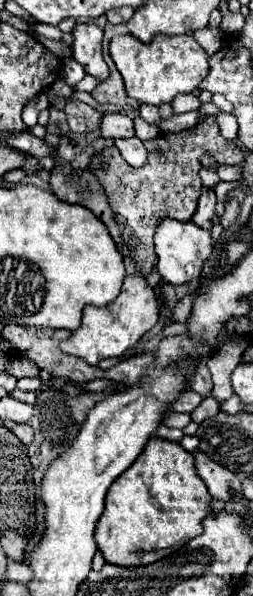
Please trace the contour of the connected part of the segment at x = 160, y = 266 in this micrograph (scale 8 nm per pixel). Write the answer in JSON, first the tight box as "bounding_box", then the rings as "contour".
{"bounding_box":[154,220,212,286],"contour":[[[166,220],[164,224],[156,228],[154,242],[156,242],[156,270],[164,282],[174,284],[174,286],[190,284],[192,280],[198,280],[204,264],[212,256],[210,230],[202,230],[192,222]]]}

